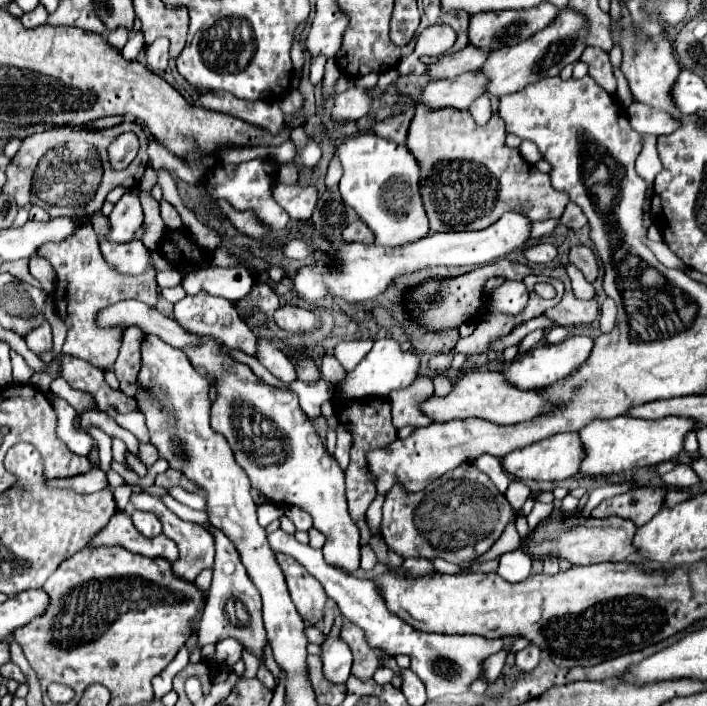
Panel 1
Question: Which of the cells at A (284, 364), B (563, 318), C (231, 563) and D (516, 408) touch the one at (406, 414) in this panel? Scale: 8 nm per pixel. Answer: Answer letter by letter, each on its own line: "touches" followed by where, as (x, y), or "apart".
A: apart
B: apart
C: apart
D: touches (420, 405)

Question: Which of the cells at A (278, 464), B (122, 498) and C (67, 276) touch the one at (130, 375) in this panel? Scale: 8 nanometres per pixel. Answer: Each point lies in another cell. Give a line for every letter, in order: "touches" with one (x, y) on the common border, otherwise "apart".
A: touches (138, 326)
B: apart
C: touches (119, 348)

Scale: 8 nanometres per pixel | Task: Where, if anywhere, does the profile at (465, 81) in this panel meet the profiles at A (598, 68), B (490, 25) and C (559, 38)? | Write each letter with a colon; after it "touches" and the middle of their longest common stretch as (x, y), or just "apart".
A: apart
B: apart
C: touches (483, 81)

